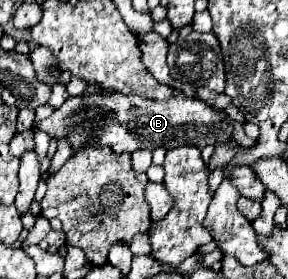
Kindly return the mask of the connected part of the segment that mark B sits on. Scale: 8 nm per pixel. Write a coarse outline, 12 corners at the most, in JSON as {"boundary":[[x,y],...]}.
{"boundary":[[69,96],[33,130],[73,154],[195,146],[229,124],[187,96]]}

